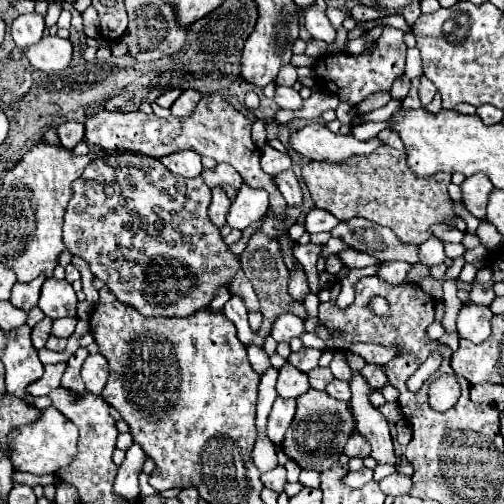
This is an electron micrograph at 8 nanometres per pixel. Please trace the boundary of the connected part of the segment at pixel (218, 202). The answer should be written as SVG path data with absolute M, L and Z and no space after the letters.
M212 189L212 203L208 207L208 217L216 227L222 227L226 223L228 209L230 209L230 199L226 197L224 189Z

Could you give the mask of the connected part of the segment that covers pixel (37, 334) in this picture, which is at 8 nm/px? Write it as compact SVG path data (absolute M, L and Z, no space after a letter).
M42 319L34 329L32 329L32 343L36 349L42 349L48 335L50 335L50 327L52 327L52 319Z

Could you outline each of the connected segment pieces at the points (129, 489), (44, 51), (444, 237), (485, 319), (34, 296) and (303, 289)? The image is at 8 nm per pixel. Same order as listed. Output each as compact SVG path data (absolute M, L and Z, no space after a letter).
M136 443L126 451L126 459L118 467L118 473L114 477L114 493L116 493L116 497L120 497L120 499L124 499L128 503L138 499L138 495L140 495L138 473L142 471L144 459L146 459L146 453Z
M46 35L44 39L40 39L40 43L30 45L24 55L30 65L40 71L62 71L72 61L72 45L68 39Z
M436 223L436 225L432 225L430 231L432 231L432 235L436 235L436 237L438 237L440 241L444 241L444 243L448 243L448 241L450 241L450 243L460 243L462 237L464 237L462 231L452 229L452 227L444 225L444 223Z
M464 305L458 313L458 335L472 343L482 343L490 335L492 311L484 305Z
M38 277L30 283L16 283L12 287L12 297L10 297L10 303L16 305L18 309L22 311L30 311L32 307L38 305L38 297L40 297L40 287L42 283L46 281L46 277Z
M301 265L297 266L290 276L288 292L300 302L303 302L306 294L310 292L304 269Z

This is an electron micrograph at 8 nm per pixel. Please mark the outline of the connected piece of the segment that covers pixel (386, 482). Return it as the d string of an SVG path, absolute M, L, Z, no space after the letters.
M392 473L388 477L384 477L380 481L380 487L386 495L392 495L392 497L398 497L398 495L404 495L412 489L412 477L408 475L400 475L400 473Z

